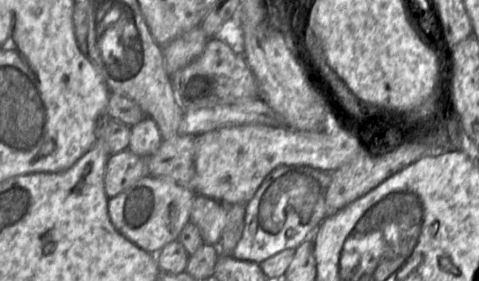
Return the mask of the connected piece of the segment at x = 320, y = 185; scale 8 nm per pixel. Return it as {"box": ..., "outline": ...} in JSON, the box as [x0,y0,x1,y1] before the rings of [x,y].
{"box":[233,166,331,264],"outline":[[[279,166],[270,172],[246,204],[245,224],[233,257],[258,264],[311,238],[326,218],[325,197],[331,172],[310,166]]]}

